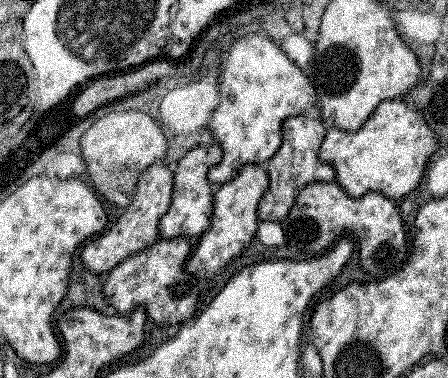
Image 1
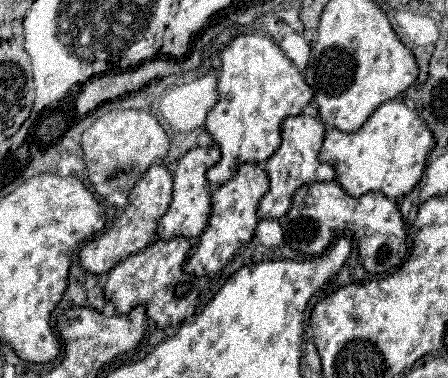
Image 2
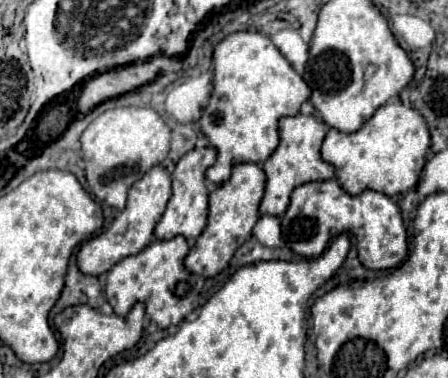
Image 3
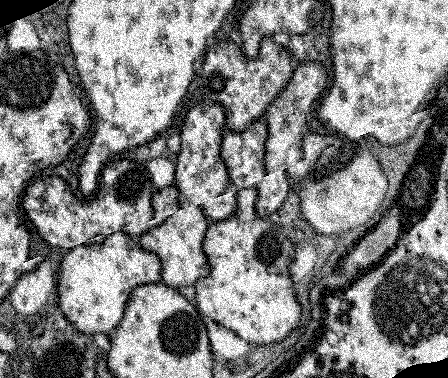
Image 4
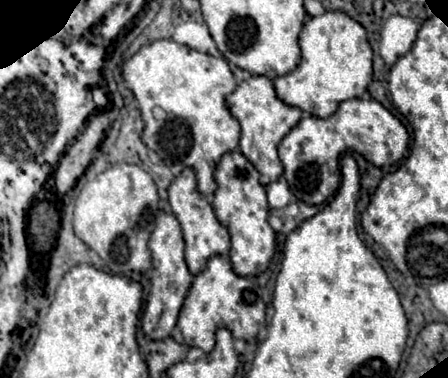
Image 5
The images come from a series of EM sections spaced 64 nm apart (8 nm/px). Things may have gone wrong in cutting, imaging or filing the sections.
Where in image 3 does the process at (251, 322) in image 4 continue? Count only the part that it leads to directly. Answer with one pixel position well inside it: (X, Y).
(254, 87)

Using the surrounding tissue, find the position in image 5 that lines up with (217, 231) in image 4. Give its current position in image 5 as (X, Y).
(229, 141)

